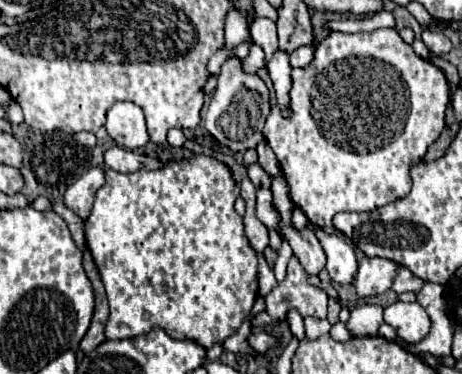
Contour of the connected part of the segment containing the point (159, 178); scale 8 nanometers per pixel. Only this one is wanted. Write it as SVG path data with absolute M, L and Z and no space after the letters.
M195 154L193 158L183 160L183 162L169 162L161 170L137 170L133 174L121 174L121 172L105 168L105 184L101 186L101 190L97 190L93 214L85 220L85 242L87 242L89 252L93 254L95 266L99 270L103 286L107 290L107 300L109 300L109 310L111 310L107 326L105 326L107 340L135 338L135 336L147 334L151 328L159 326L171 338L193 340L207 350L215 342L229 338L241 326L241 322L251 314L259 286L257 286L257 258L255 258L255 252L249 246L249 240L245 236L243 218L233 208L233 202L237 196L239 196L239 188L231 178L229 168L223 162L209 158L205 154Z

